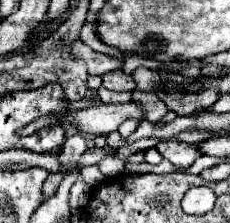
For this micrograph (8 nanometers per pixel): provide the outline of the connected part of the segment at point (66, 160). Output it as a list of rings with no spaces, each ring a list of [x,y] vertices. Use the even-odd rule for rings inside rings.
[[[73,133],[73,135],[69,135],[69,137],[65,139],[65,143],[63,143],[61,157],[59,157],[59,161],[61,161],[61,165],[63,165],[61,171],[67,171],[67,173],[73,171],[79,155],[81,155],[85,149],[87,149],[87,139],[85,139],[83,133]]]

